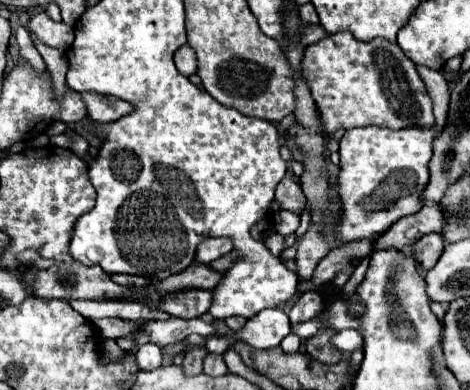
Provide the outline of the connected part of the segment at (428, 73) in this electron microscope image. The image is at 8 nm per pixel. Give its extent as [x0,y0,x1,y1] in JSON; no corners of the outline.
[416,66,450,132]

